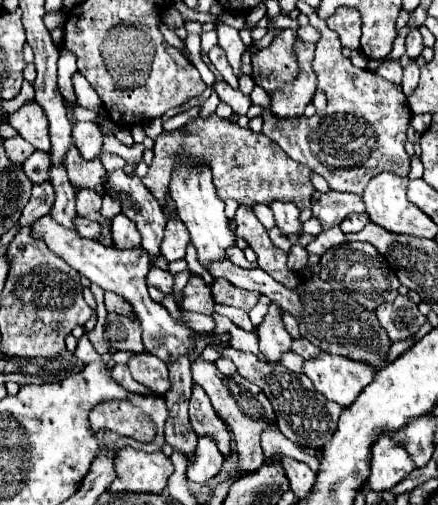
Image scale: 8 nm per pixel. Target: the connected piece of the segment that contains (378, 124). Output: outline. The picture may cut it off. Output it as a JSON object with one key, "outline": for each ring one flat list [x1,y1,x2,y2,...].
{"outline":[[315,20,321,40,315,48,313,70,317,72,317,88,327,96,327,108,311,118,279,118,271,110,263,116,263,134,279,144,289,158,305,164,321,174,331,190,353,192,363,196,365,184,381,172,393,172,401,178,409,176,409,154,405,152,405,130,411,120,409,104,401,86,395,86,375,72,355,68,341,54,337,32,327,28,325,20]]}

